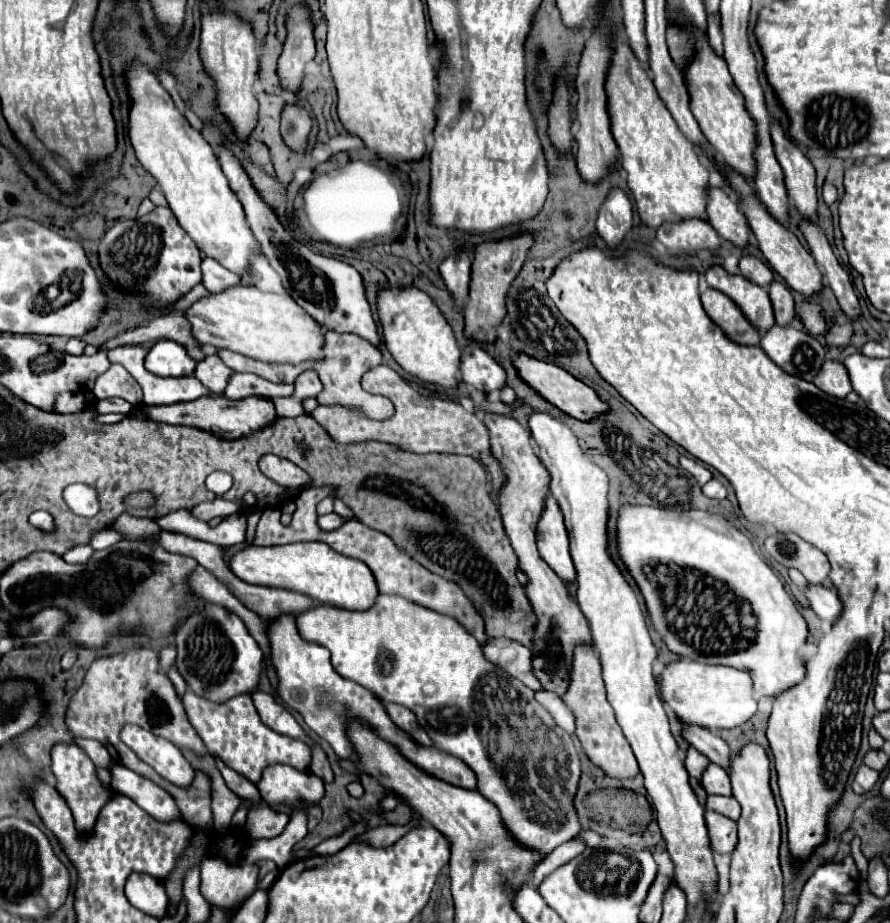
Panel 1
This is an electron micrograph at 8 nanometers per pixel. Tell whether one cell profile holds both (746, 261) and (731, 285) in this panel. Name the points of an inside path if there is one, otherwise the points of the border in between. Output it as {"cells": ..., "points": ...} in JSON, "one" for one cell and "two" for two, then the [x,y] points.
{"cells":"two","points":[[740,275],[743,275],[749,282],[753,282],[754,285],[768,289]]}

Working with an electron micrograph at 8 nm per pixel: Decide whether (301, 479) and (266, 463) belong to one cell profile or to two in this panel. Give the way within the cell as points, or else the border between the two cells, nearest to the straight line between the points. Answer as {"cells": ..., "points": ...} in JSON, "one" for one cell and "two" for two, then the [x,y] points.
{"cells":"one","points":[[296,480]]}

